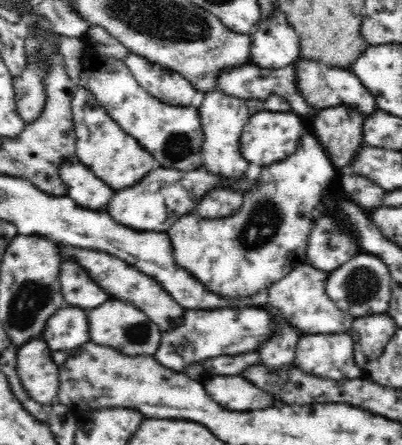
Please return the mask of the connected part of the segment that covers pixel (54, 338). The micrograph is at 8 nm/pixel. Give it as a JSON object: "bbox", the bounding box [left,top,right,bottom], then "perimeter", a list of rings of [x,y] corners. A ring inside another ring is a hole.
{"bbox":[44,307,88,351],"perimeter":[[[66,307],[66,309],[60,309],[54,317],[50,317],[48,323],[46,323],[46,329],[44,329],[44,337],[46,343],[50,345],[52,351],[70,351],[70,349],[76,349],[80,345],[84,345],[88,341],[88,319],[86,319],[86,311],[82,309],[76,309],[76,307]]]}

